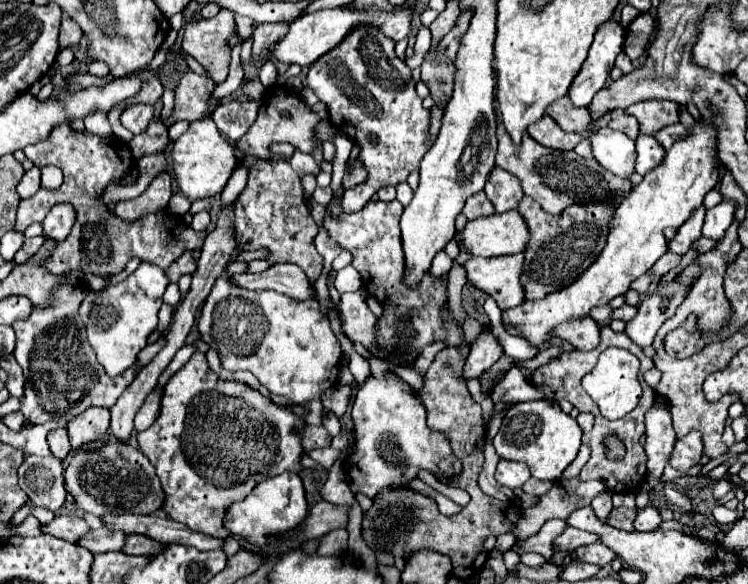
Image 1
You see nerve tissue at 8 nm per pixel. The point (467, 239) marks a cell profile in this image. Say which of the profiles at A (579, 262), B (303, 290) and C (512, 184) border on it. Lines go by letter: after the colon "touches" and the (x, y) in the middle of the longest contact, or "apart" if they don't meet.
A: touches (525, 225)
B: apart
C: touches (506, 211)

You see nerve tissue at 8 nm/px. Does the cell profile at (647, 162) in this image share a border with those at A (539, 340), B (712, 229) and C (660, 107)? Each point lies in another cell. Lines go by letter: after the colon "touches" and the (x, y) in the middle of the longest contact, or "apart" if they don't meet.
A: touches (658, 163)
B: apart
C: touches (647, 134)

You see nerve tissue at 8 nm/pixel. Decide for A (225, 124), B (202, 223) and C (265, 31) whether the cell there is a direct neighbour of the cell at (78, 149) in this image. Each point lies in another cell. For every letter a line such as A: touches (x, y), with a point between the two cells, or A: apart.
A: apart
B: touches (195, 229)
C: apart

